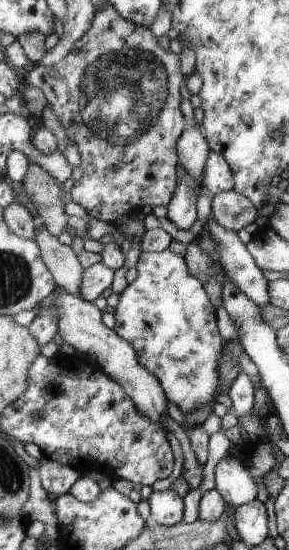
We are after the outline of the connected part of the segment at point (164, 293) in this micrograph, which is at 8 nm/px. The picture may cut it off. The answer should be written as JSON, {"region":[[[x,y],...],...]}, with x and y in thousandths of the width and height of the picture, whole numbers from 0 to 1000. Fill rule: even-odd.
{"region":[[[567,453],[536,460],[484,460],[481,471],[467,480],[474,491],[474,505],[412,535],[415,544],[408,555],[394,558],[394,600],[415,607],[415,611],[436,616],[467,633],[484,662],[498,664],[540,687],[557,695],[567,716],[574,724],[609,735],[609,738],[633,749],[637,755],[682,747],[692,740],[734,735],[747,713],[754,713],[754,702],[765,702],[761,678],[754,673],[754,656],[761,655],[768,635],[775,633],[775,620],[754,605],[754,593],[747,591],[747,567],[740,555],[720,542],[720,533],[702,522],[699,511],[685,509],[675,502],[657,498],[651,482],[640,469],[630,464],[592,458],[585,453]]]}

